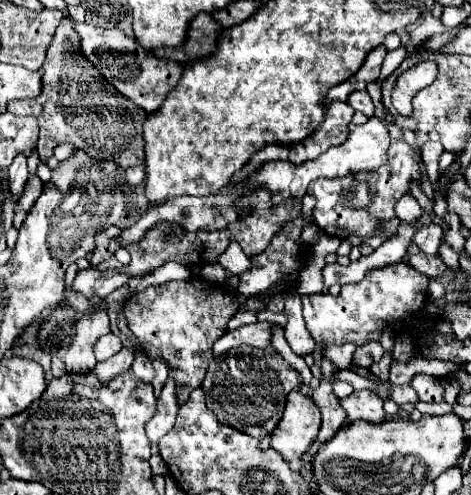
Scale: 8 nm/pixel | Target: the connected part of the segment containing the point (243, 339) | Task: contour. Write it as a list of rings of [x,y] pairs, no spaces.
[[[252,323],[252,325],[238,327],[236,331],[226,331],[212,347],[214,357],[240,345],[252,345],[260,349],[270,347],[270,325],[272,323]]]

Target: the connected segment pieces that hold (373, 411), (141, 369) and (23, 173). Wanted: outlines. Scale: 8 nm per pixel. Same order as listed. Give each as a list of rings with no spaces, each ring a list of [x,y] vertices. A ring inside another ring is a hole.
[[[354,391],[350,397],[342,399],[340,405],[346,409],[348,413],[348,419],[354,421],[354,419],[366,419],[366,421],[372,421],[372,423],[378,423],[378,421],[384,421],[386,417],[386,411],[384,411],[384,401],[378,397],[378,393],[374,391]]]
[[[136,353],[132,371],[134,371],[136,377],[142,379],[144,383],[152,383],[152,379],[154,379],[154,367],[152,367],[152,363],[148,361],[146,353]]]
[[[18,153],[8,169],[8,181],[10,181],[10,189],[14,195],[18,195],[18,197],[22,195],[22,189],[24,189],[28,177],[30,177],[30,173],[28,173],[28,165],[26,165],[26,157],[22,153]]]

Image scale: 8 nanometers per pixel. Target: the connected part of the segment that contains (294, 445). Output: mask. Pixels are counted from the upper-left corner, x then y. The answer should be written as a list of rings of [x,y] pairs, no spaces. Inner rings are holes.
[[[292,391],[286,401],[284,415],[272,431],[272,447],[282,453],[284,459],[292,461],[316,441],[320,429],[320,409],[300,391]]]

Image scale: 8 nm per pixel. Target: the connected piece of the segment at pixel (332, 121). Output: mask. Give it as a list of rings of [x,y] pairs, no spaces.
[[[332,101],[322,125],[316,129],[316,133],[312,137],[308,137],[304,141],[318,143],[322,153],[328,151],[328,147],[332,147],[332,145],[340,145],[348,137],[348,125],[352,121],[352,115],[354,115],[354,109],[348,103]]]

